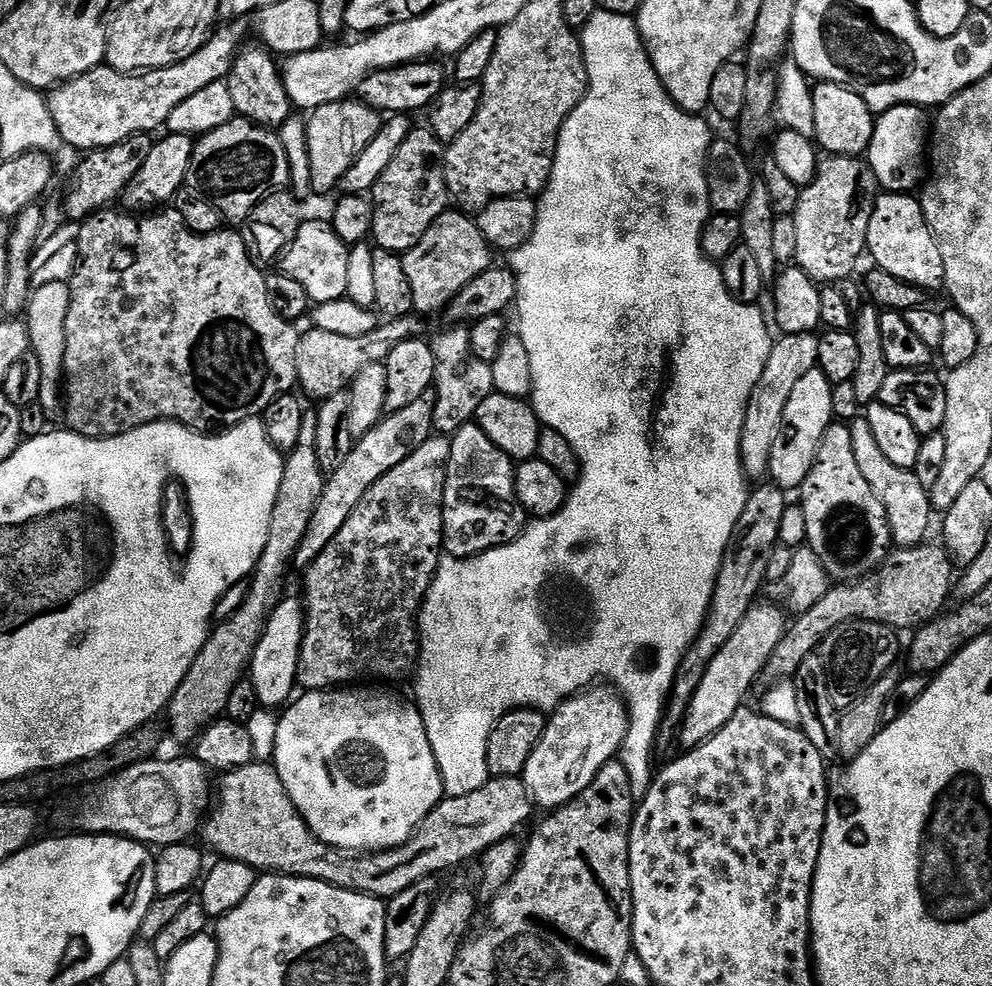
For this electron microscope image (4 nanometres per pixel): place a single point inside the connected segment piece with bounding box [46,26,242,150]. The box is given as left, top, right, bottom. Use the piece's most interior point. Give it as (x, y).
(104, 106)

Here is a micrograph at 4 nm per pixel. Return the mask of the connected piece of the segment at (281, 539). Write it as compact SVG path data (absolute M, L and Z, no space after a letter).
M301 442L293 452L287 453L282 486L278 486L274 514L270 514L266 546L258 558L256 571L247 581L245 600L232 616L215 625L208 641L194 658L186 678L182 678L178 690L174 690L168 700L168 728L178 743L191 745L209 724L227 713L230 694L249 671L252 655L268 624L269 614L285 599L284 579L288 576L288 567L293 567L302 534L306 534L306 526L310 526L310 518L314 518L314 506L318 498L322 498L325 479L326 473L320 468L315 443Z

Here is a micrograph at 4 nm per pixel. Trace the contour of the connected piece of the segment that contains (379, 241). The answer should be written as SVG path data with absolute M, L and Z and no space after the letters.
M427 126L413 127L411 134L398 146L398 154L390 166L382 170L382 178L372 187L372 234L375 247L403 254L417 244L430 226L449 207L450 197L444 177L446 145Z

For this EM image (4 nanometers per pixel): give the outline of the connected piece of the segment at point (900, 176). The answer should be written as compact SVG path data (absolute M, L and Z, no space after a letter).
M903 104L879 113L875 122L866 153L866 162L872 168L875 183L880 183L884 187L881 189L888 194L911 193L912 187L916 183L919 185L926 176L925 156L930 144L929 113L918 104Z

